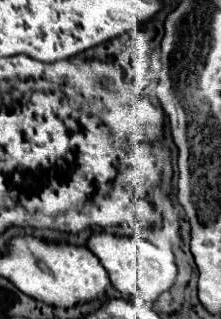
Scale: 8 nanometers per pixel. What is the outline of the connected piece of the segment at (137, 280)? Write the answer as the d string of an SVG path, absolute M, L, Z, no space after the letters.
M97 232L87 240L87 248L99 258L101 266L107 270L111 284L123 292L131 294L133 298L155 302L159 298L171 300L171 286L177 276L177 266L171 250L159 250L151 242L143 240L141 236L113 236L107 232Z

